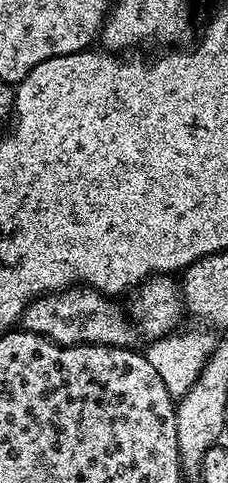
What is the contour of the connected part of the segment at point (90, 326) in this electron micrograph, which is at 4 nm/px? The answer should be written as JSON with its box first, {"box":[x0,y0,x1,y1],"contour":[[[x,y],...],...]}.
{"box":[20,286,133,348],"contour":[[[74,286],[63,292],[54,292],[34,300],[21,315],[20,327],[54,340],[56,344],[106,344],[112,348],[123,348],[130,343],[133,332],[117,309],[118,301],[88,286]]]}

